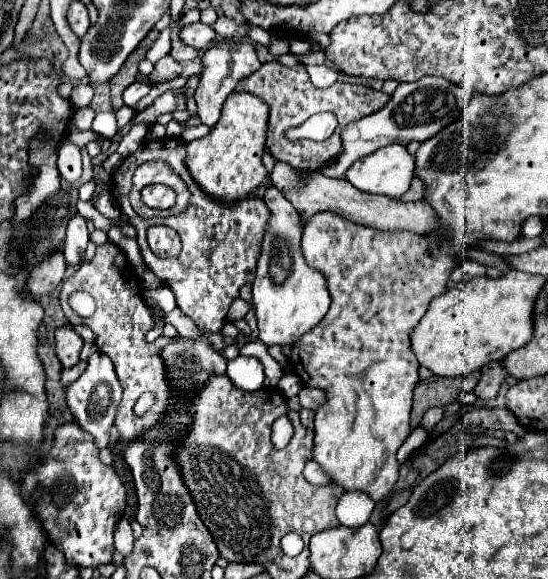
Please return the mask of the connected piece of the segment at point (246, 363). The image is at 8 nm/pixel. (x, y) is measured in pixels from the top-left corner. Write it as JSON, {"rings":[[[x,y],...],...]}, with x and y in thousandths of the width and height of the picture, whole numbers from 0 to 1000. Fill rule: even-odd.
{"rings":[[[443,615],[414,625],[414,649],[425,660],[429,670],[440,670],[443,677],[473,674],[484,660],[480,629],[469,618]]]}

